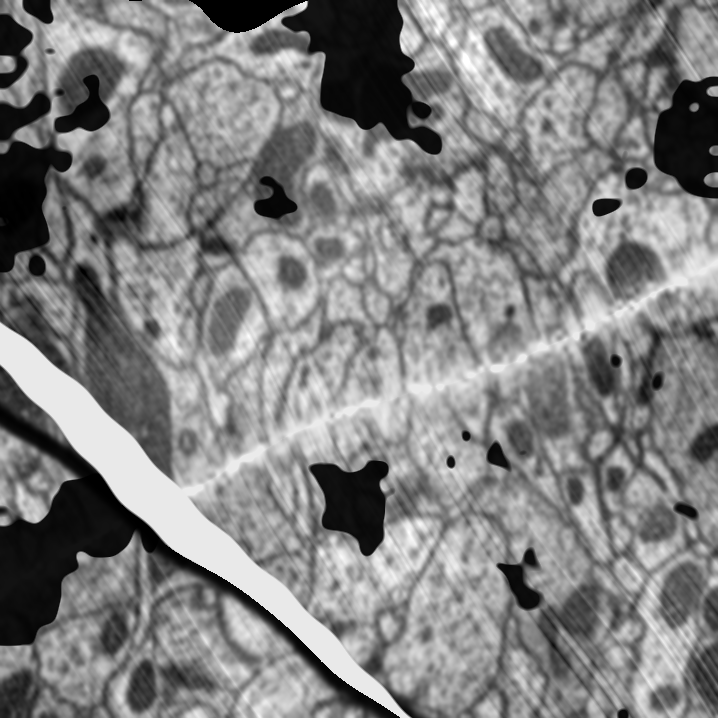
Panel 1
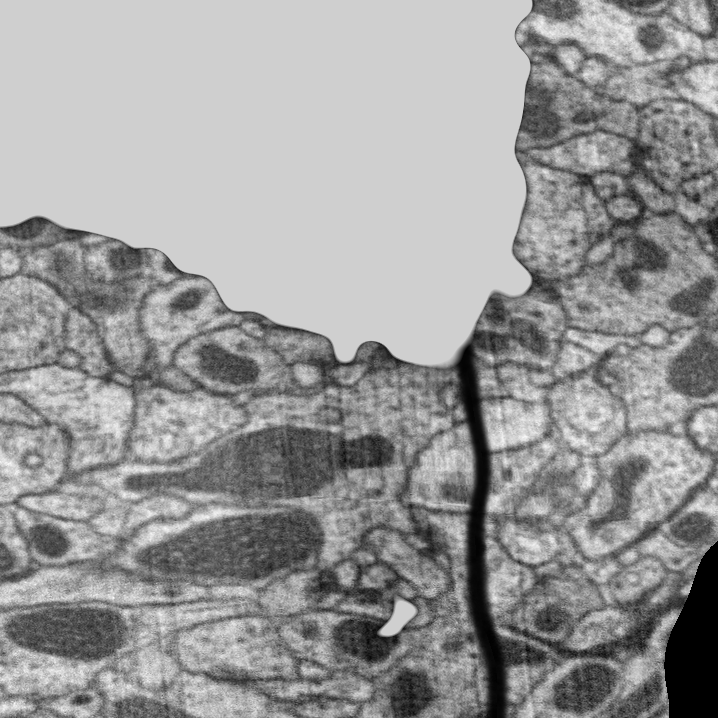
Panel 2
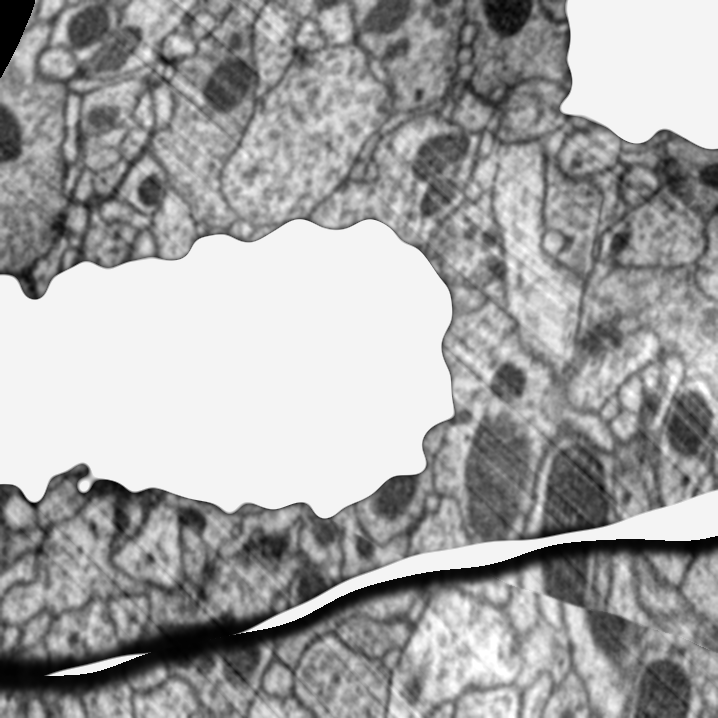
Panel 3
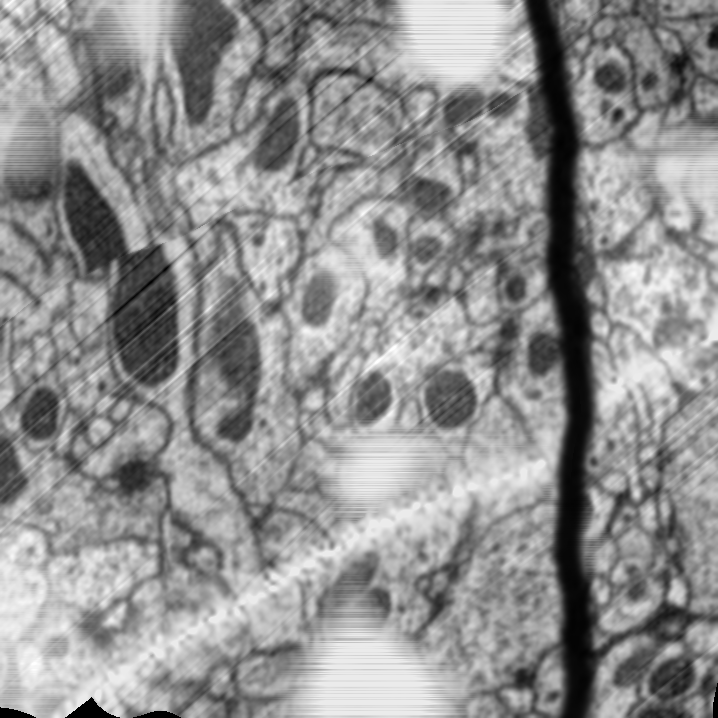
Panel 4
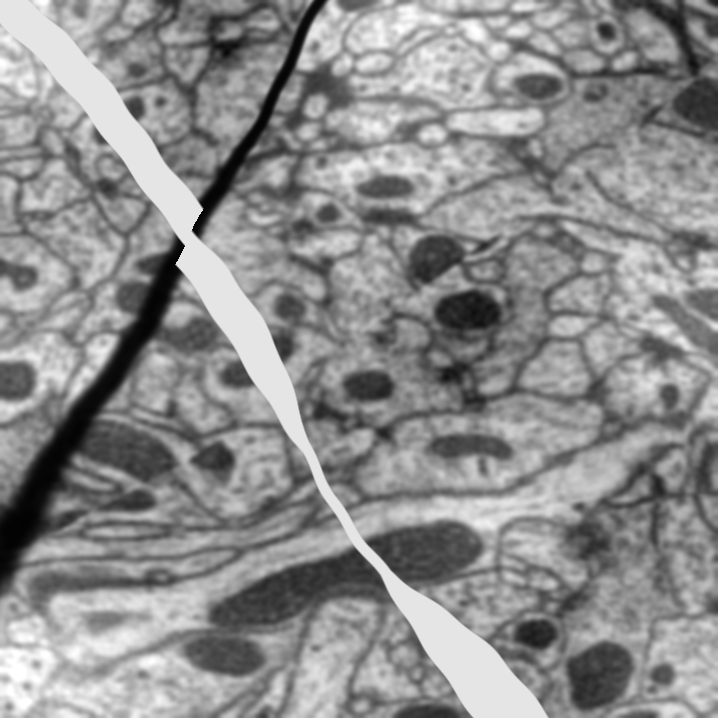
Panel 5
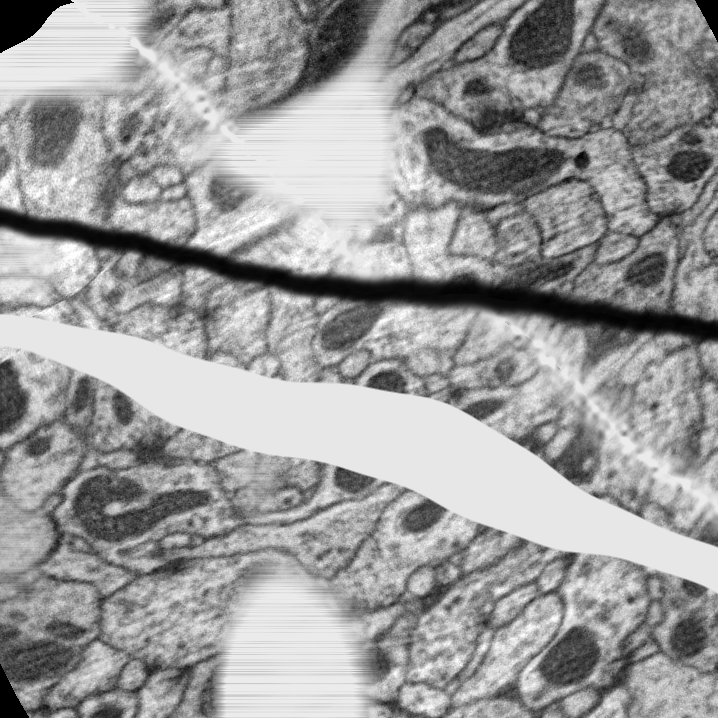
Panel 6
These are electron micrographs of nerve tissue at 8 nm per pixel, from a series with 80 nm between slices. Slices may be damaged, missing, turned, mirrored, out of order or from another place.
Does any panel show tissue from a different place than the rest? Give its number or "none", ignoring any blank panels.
none

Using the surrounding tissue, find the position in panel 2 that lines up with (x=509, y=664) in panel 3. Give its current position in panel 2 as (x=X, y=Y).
(x=89, y=474)

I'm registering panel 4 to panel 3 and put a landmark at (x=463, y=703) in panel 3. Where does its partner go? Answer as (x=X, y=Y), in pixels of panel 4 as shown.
(x=230, y=133)

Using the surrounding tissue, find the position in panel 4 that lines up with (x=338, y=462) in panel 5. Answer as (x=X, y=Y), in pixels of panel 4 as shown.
(x=246, y=259)

